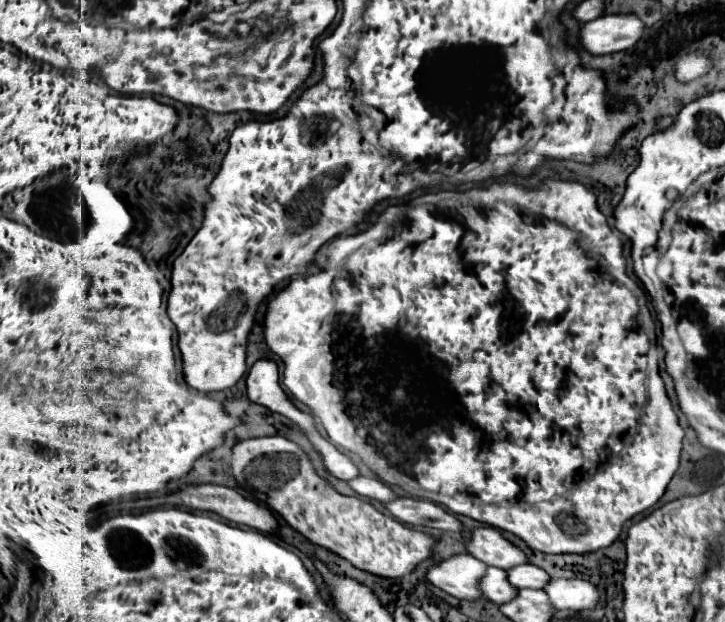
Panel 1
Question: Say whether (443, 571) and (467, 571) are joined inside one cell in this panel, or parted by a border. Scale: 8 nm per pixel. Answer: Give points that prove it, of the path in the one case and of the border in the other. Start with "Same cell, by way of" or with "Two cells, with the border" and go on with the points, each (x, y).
Same cell, by way of (454, 577)

